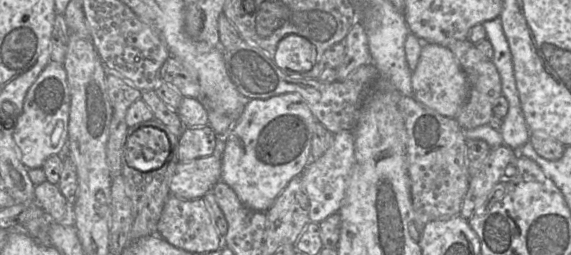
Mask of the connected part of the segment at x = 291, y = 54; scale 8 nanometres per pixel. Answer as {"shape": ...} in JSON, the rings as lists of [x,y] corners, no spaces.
{"shape":[[[289,34],[278,42],[273,61],[280,69],[306,72],[313,67],[315,58],[316,48],[309,40]]]}

